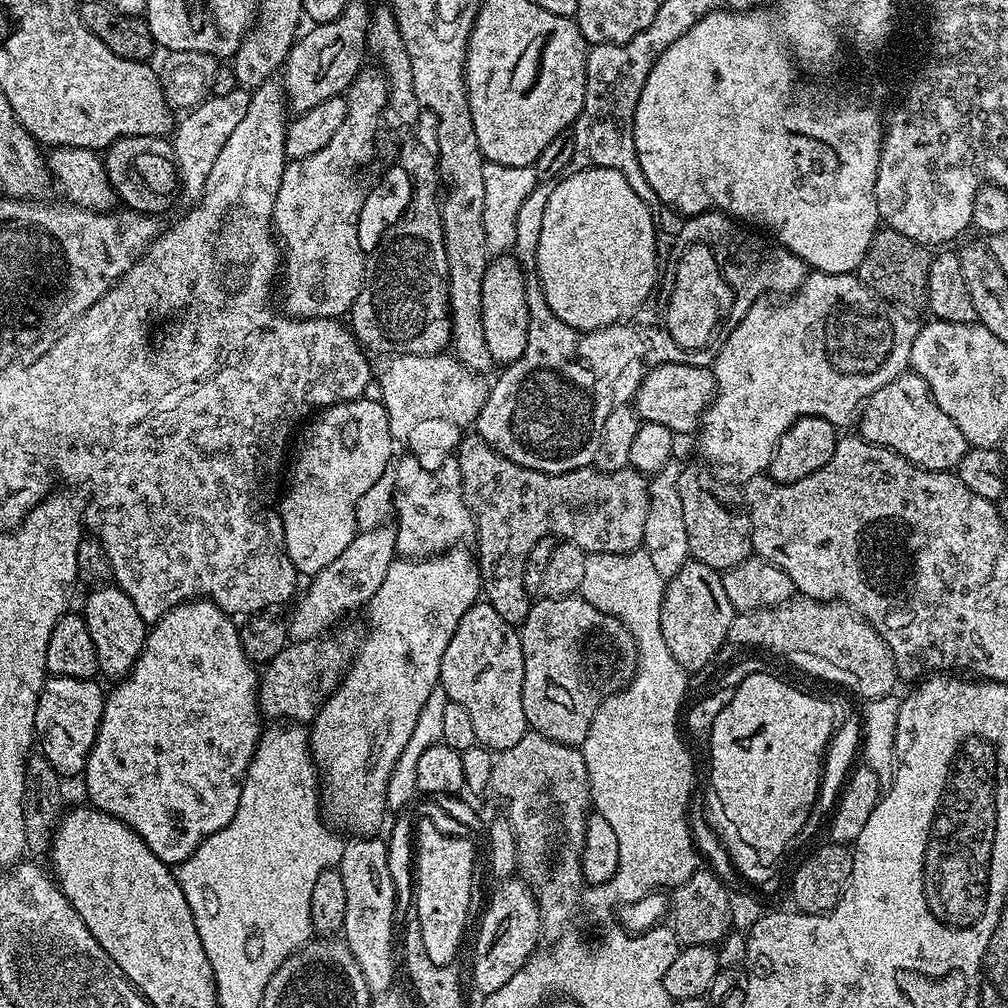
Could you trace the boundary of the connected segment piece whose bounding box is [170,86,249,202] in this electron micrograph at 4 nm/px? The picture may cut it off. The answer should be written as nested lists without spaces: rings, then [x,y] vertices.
[[[237,86],[230,94],[209,95],[201,99],[195,108],[181,115],[184,116],[181,120],[179,117],[174,128],[174,135],[170,140],[170,152],[176,162],[179,191],[188,199],[188,202],[199,200],[200,195],[204,193],[206,178],[210,178],[210,170],[214,166],[214,161],[218,158],[222,146],[226,146],[226,138],[230,138],[238,122],[246,118],[248,97],[249,93]]]

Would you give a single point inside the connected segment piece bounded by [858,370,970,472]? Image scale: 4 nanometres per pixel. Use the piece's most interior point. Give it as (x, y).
(902, 417)

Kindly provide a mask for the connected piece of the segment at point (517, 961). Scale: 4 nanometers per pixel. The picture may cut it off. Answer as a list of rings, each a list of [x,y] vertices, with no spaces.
[[[509,878],[501,880],[495,885],[496,893],[488,900],[488,909],[484,912],[484,917],[480,920],[480,929],[476,932],[476,953],[472,956],[472,984],[480,991],[481,997],[494,994],[494,990],[510,982],[518,970],[537,951],[536,943],[542,937],[542,925],[540,923],[540,908],[536,904],[536,895],[532,889],[520,878]]]

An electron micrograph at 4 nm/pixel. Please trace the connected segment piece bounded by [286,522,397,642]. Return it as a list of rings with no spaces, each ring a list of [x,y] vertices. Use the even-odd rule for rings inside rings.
[[[385,522],[379,528],[357,531],[356,537],[315,576],[311,577],[308,589],[295,601],[296,609],[292,617],[287,617],[288,638],[292,642],[306,642],[317,639],[329,631],[335,620],[367,605],[374,594],[378,594],[378,586],[386,579],[386,570],[390,570],[392,561],[397,559],[396,530],[391,523]]]

